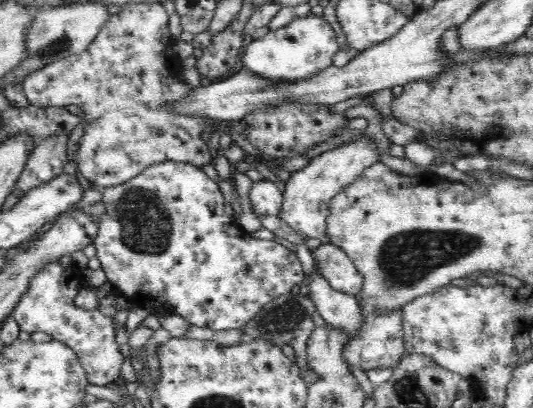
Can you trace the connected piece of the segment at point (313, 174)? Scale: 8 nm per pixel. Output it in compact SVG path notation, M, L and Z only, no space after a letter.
M366 132L359 139L354 139L336 149L326 151L316 158L309 160L309 164L292 174L286 182L286 189L282 192L280 220L292 231L306 235L306 238L318 239L327 236L327 219L330 213L331 201L348 185L360 178L364 171L378 162L379 153L370 145Z

